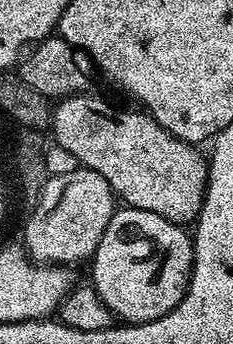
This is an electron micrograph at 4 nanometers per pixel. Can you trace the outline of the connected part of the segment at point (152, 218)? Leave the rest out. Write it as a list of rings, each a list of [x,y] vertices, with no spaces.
[[[117,207],[92,255],[92,289],[117,321],[145,324],[170,314],[192,282],[192,236],[150,210]]]

